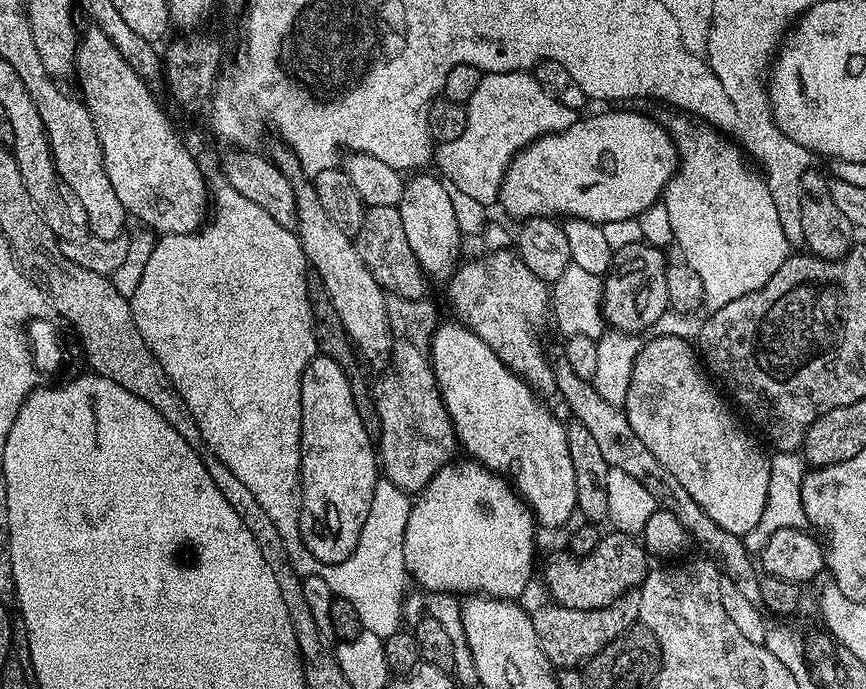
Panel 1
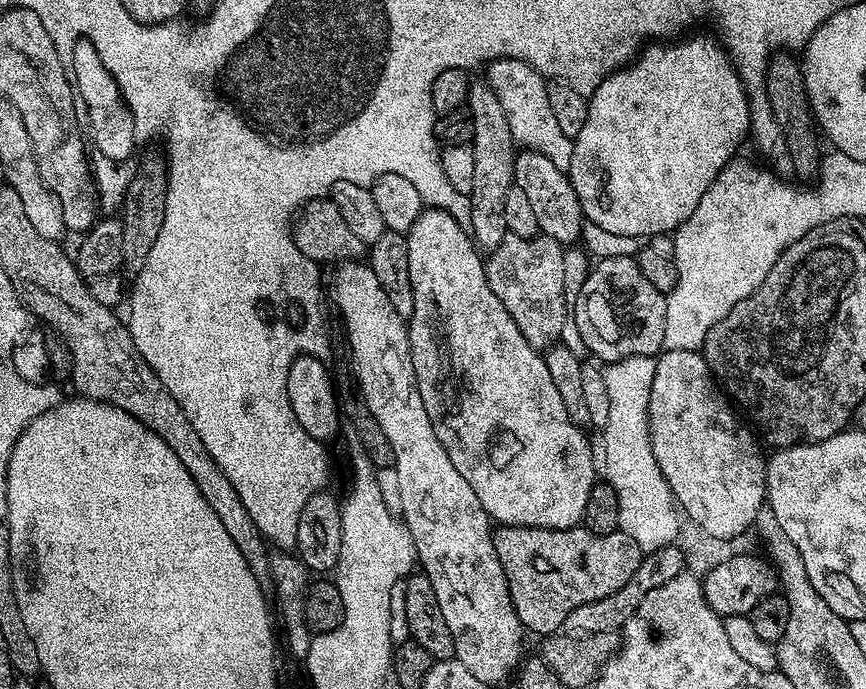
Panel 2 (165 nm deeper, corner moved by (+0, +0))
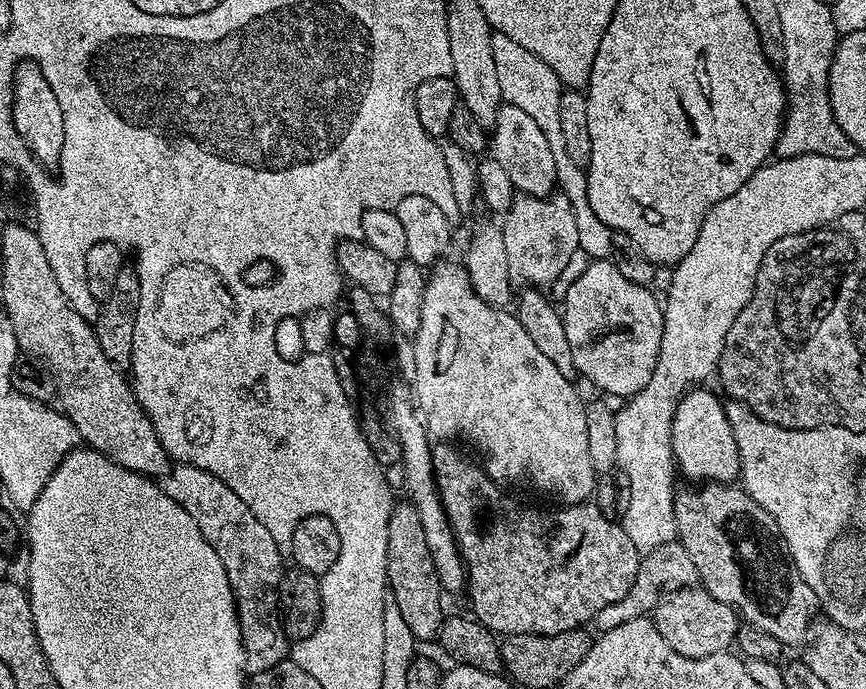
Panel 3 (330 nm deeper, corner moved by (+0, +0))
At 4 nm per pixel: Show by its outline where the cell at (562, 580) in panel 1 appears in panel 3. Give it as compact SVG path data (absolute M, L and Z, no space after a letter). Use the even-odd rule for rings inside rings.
M448 442L437 443L432 449L432 465L436 471L436 487L440 490L440 499L447 510L448 520L452 523L452 532L456 536L456 543L460 546L460 554L464 557L466 596L472 599L470 612L480 623L485 624L487 628L501 637L514 634L558 634L566 630L584 628L595 621L598 610L610 606L610 602L618 602L618 598L625 596L626 590L634 586L634 578L638 574L642 554L634 546L634 542L630 542L623 523L606 518L606 514L602 514L602 510L598 510L594 502L556 506L553 507L553 512L543 512L540 508L523 508L520 504L511 504L507 494L504 493L507 491L496 481L491 480L477 461L475 464L470 457L463 456L456 448L459 447Z

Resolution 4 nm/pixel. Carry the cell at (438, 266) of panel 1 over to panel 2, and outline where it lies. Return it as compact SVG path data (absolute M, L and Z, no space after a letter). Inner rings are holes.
M425 207L418 216L418 222L406 234L408 241L408 261L410 262L410 286L414 290L414 314L407 317L408 341L410 354L414 362L414 374L418 382L418 394L422 394L422 406L426 406L426 414L430 414L430 422L434 426L434 434L438 434L438 442L450 454L450 462L470 482L470 490L478 494L478 502L482 502L482 510L486 510L488 519L503 526L530 526L531 528L575 528L583 521L586 502L590 498L590 490L598 483L598 460L592 457L592 448L584 437L585 429L573 424L566 405L562 403L562 394L558 394L558 386L550 378L550 370L546 370L543 355L518 330L518 322L510 318L510 310L502 306L498 294L490 290L488 269L481 253L478 251L471 235L446 210Z

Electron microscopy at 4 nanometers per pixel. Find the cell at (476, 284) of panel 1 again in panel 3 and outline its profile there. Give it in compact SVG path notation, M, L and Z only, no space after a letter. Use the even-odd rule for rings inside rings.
M563 194L517 195L510 210L503 213L502 227L506 238L506 255L510 262L510 278L516 286L547 289L580 246L578 226L574 223L574 210Z

